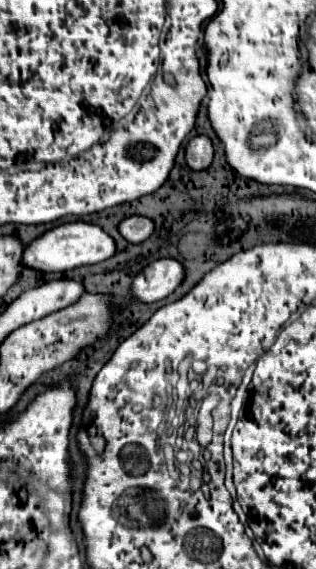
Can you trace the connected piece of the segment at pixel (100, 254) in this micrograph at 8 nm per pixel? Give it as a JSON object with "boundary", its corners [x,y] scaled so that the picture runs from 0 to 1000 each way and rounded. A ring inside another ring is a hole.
{"boundary":[[[237,388],[237,392],[199,392],[187,399],[168,399],[123,420],[98,424],[85,431],[85,441],[73,445],[73,466],[123,476],[212,476],[250,466],[301,466],[339,459],[345,452],[364,448],[364,441],[370,441],[364,420],[339,413],[313,395]]]}

